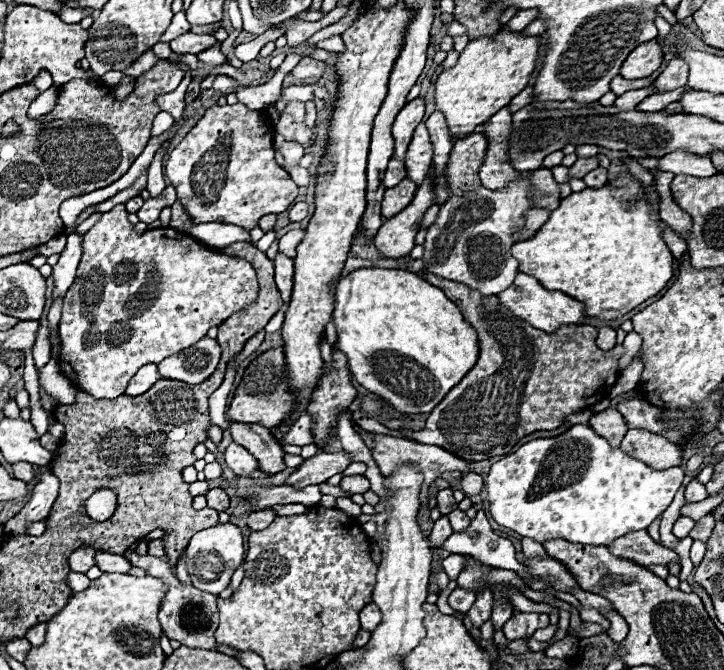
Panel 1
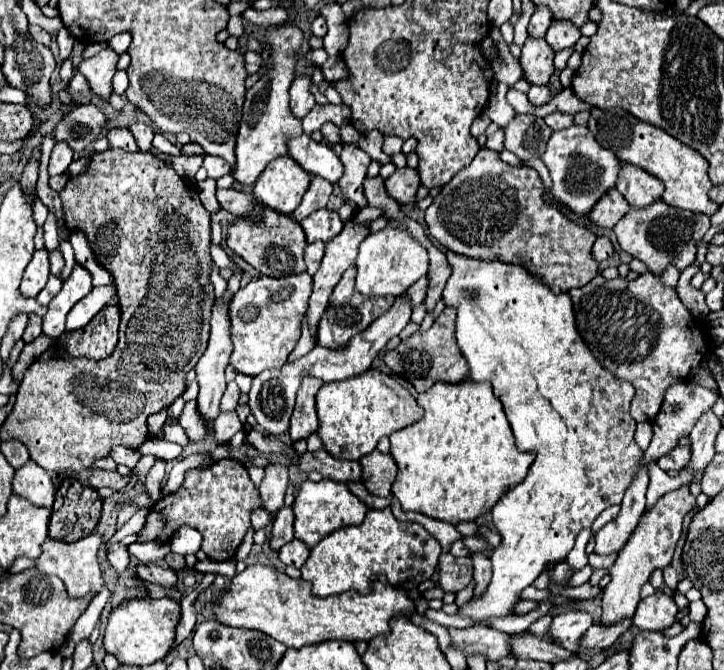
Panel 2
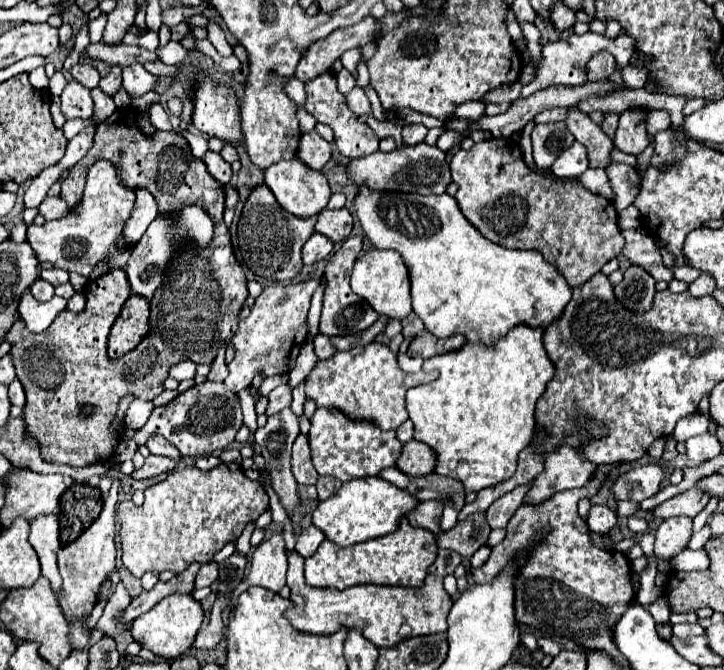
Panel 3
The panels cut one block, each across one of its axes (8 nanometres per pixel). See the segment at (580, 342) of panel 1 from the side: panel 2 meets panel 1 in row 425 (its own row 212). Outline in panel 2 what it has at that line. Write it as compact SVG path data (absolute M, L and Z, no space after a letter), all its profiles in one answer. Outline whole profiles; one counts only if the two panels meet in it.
M480 148L472 164L460 170L460 174L456 174L442 188L442 192L426 210L426 224L430 234L444 248L472 258L490 260L492 256L498 256L508 264L520 264L532 274L540 276L556 294L580 288L598 274L598 262L592 256L592 244L596 240L596 234L568 220L568 216L564 216L554 204L548 204L544 200L544 186L534 168L514 168L502 162L498 152L488 148Z

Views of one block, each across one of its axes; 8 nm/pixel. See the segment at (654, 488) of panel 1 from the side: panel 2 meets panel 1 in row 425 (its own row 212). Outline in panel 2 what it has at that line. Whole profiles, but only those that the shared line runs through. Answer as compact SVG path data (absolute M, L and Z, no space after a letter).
M570 126L560 132L554 132L546 144L546 152L542 156L544 164L552 176L552 194L562 200L576 214L586 214L592 210L596 200L616 186L618 178L618 158L612 150L600 146L596 138L590 134L586 126Z

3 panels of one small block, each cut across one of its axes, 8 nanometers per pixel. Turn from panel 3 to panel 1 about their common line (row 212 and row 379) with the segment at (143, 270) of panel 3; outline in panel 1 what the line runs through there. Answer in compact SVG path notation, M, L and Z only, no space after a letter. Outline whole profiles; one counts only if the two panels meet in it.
M204 336L192 348L184 348L174 356L164 358L158 364L160 378L184 380L186 384L202 384L212 376L220 360L220 346L214 338Z

